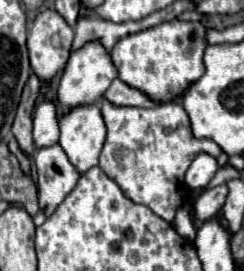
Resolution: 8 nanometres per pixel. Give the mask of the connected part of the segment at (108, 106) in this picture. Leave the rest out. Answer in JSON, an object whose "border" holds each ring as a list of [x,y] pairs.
{"border":[[[102,99],[100,109],[102,109],[104,123],[108,127],[108,137],[106,137],[106,143],[104,143],[102,153],[100,153],[100,169],[112,181],[116,181],[116,185],[124,191],[124,195],[128,199],[132,199],[134,203],[150,207],[158,217],[162,217],[164,221],[170,223],[174,219],[176,207],[178,207],[178,203],[174,199],[170,199],[172,191],[176,191],[180,187],[182,189],[182,203],[184,203],[184,197],[188,193],[188,187],[184,185],[184,173],[190,167],[190,163],[194,161],[194,157],[202,151],[210,153],[212,157],[218,157],[222,153],[222,149],[214,141],[194,137],[190,125],[188,125],[188,115],[184,113],[184,107],[176,101],[164,103],[156,109],[142,109],[142,107],[116,107],[110,101]]]}

